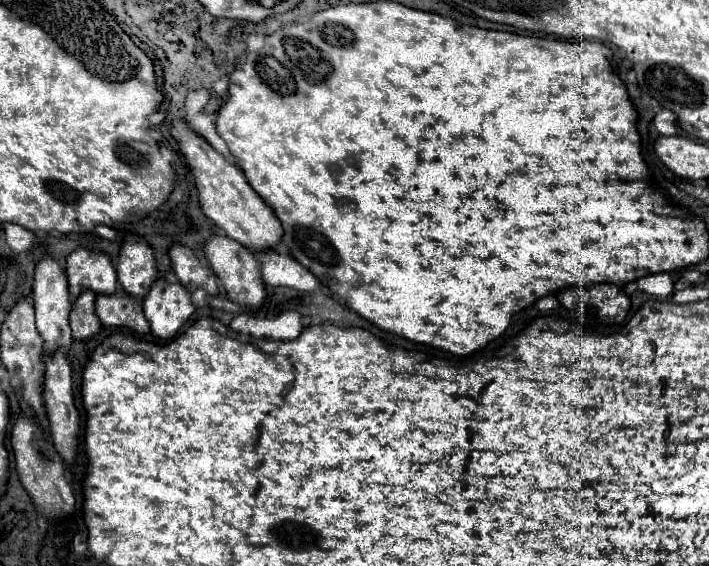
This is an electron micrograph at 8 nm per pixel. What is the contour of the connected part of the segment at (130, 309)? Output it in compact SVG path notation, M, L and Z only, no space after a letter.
M122 291L114 295L98 295L96 315L106 327L124 327L140 335L150 333L148 321L142 311L142 303Z

